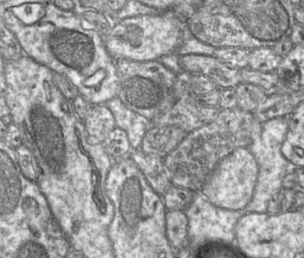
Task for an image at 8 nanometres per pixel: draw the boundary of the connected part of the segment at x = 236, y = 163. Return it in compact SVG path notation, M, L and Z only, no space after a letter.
M236 148L217 164L200 193L217 207L243 209L253 197L258 171L258 164L249 149Z

